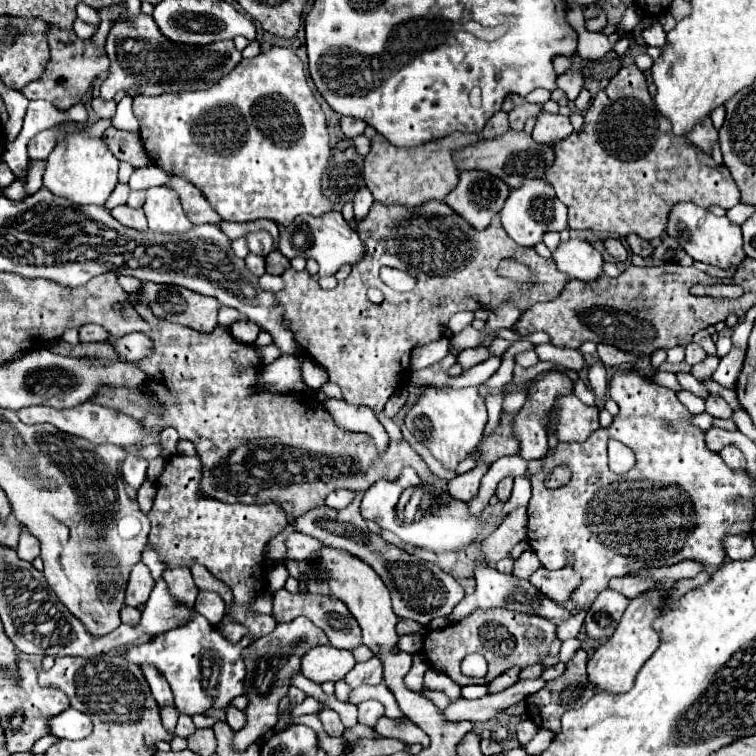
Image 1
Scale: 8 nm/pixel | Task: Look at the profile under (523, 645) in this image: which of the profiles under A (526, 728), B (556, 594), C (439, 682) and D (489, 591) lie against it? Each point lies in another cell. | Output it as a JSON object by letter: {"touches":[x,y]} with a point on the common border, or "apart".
{"A":"apart","B":"apart","C":{"touches":[446,674]},"D":{"touches":[509,609]}}

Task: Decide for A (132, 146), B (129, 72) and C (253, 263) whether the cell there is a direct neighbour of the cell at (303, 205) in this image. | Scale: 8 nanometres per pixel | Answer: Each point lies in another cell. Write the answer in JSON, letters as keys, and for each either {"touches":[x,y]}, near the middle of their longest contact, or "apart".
{"A":{"touches":[145,148]},"B":{"touches":[198,87]},"C":"apart"}

